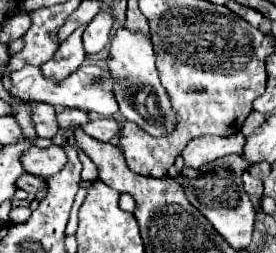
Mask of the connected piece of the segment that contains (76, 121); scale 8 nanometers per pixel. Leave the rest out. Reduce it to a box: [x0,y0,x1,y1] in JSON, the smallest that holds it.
[57,109,89,129]

